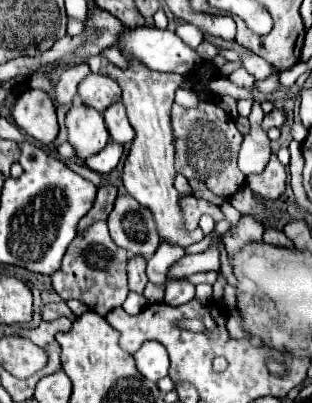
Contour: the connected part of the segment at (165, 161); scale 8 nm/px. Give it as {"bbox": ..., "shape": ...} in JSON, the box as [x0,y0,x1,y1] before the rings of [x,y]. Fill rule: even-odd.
{"bbox":[88,54,204,248],"shape":[[[102,54],[90,56],[88,66],[94,74],[104,74],[116,80],[122,88],[122,102],[128,112],[128,120],[136,132],[130,152],[124,162],[124,174],[122,182],[126,192],[136,198],[142,206],[148,206],[156,218],[156,226],[160,230],[160,238],[168,240],[172,244],[178,244],[182,248],[200,242],[204,238],[202,228],[196,228],[192,232],[182,230],[182,212],[178,204],[178,190],[172,186],[172,178],[176,176],[176,170],[172,166],[174,162],[174,136],[172,136],[172,124],[170,124],[170,108],[174,104],[174,92],[182,84],[180,74],[164,74],[146,68],[136,58],[128,58],[128,68],[122,70],[108,62]]]}

